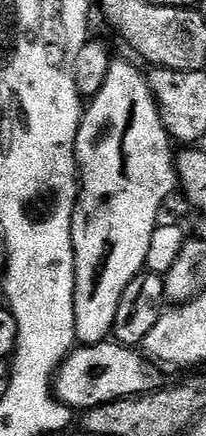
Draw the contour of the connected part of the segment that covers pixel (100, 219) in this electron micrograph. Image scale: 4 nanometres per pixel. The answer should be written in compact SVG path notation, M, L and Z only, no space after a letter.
M118 59L111 63L100 90L85 105L74 143L80 177L72 214L72 246L76 266L74 313L76 341L82 346L105 344L111 339L120 298L124 290L128 290L128 282L132 282L132 278L147 267L149 242L160 225L158 211L162 203L176 192L176 162L172 152L170 156L172 141L162 124L154 95L146 85L146 76L138 73L139 65L134 64Z

